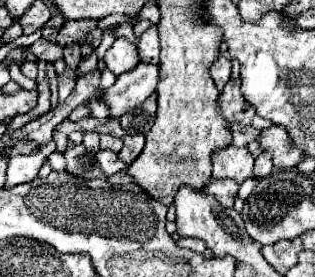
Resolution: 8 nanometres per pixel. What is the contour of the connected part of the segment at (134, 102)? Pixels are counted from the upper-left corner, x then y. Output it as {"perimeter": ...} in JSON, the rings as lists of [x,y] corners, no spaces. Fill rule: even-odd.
{"perimeter":[[[140,63],[132,71],[126,71],[116,77],[116,83],[106,89],[104,101],[110,107],[110,117],[122,117],[124,113],[136,109],[156,91],[160,77],[158,65]]]}

